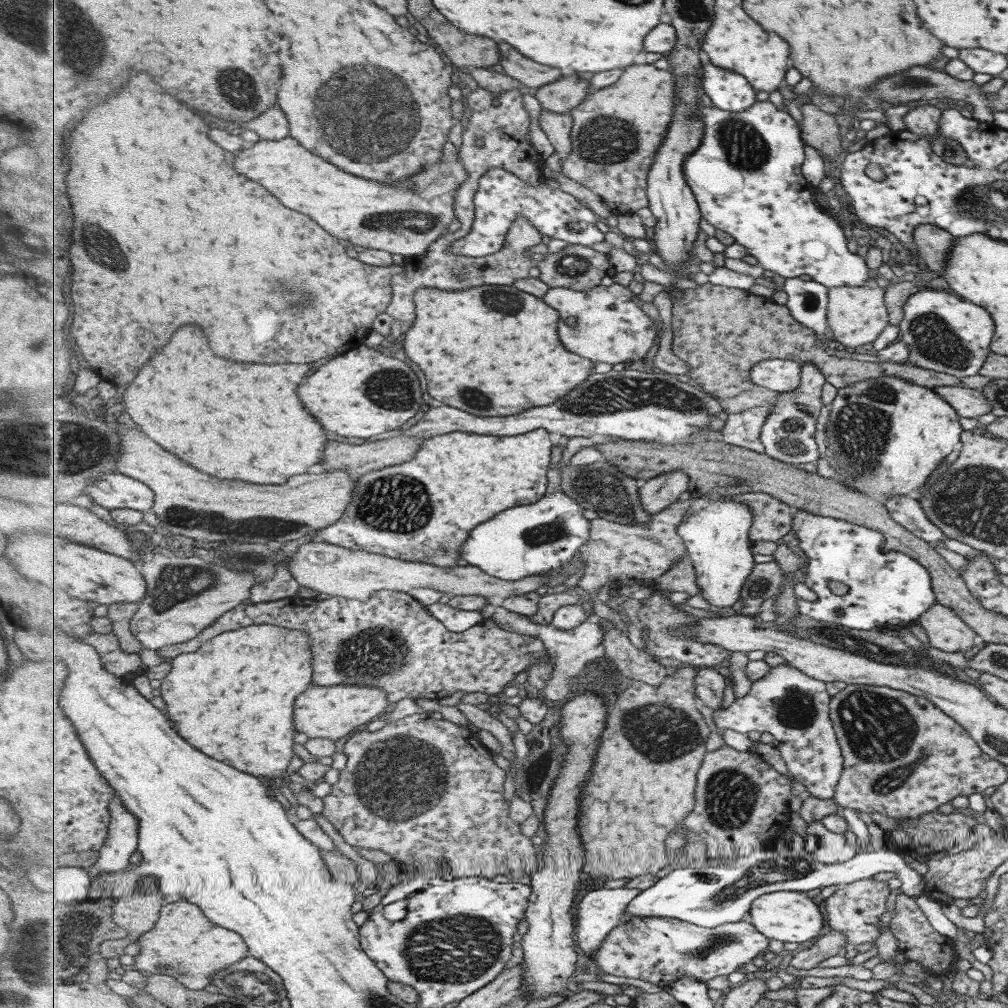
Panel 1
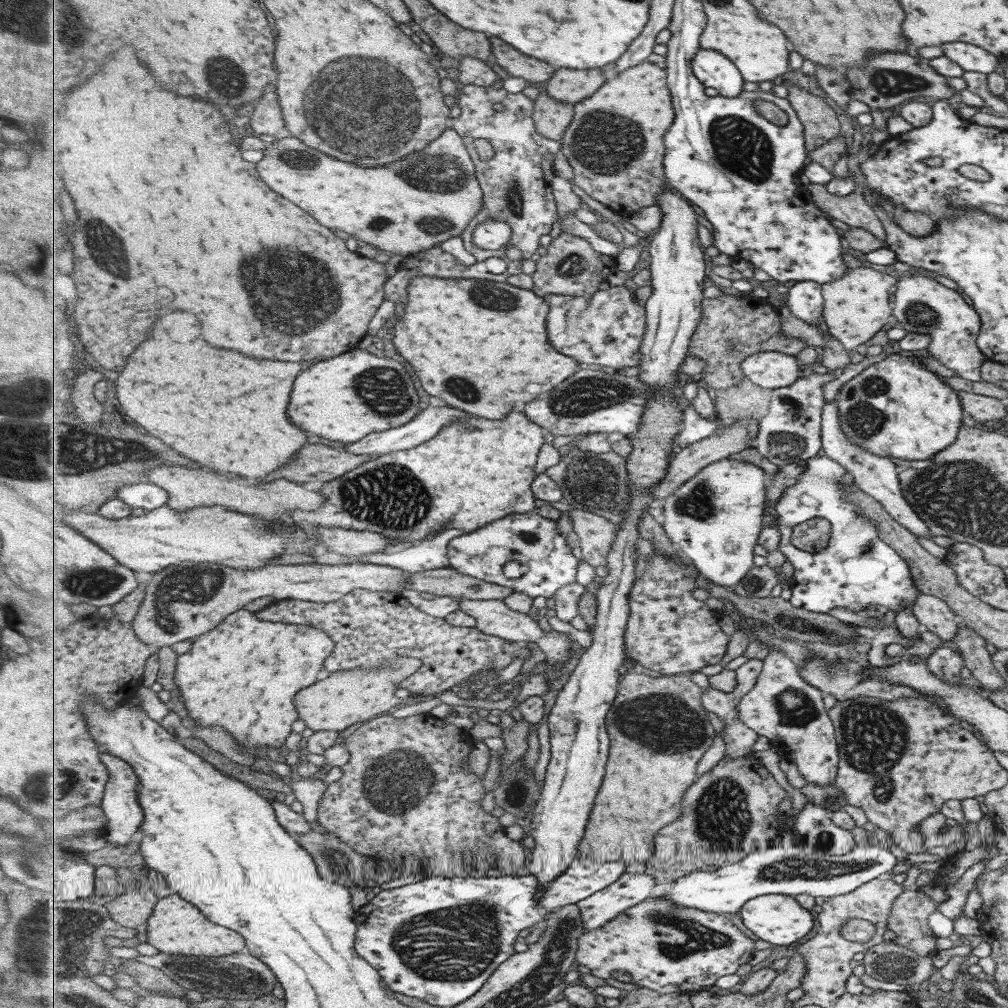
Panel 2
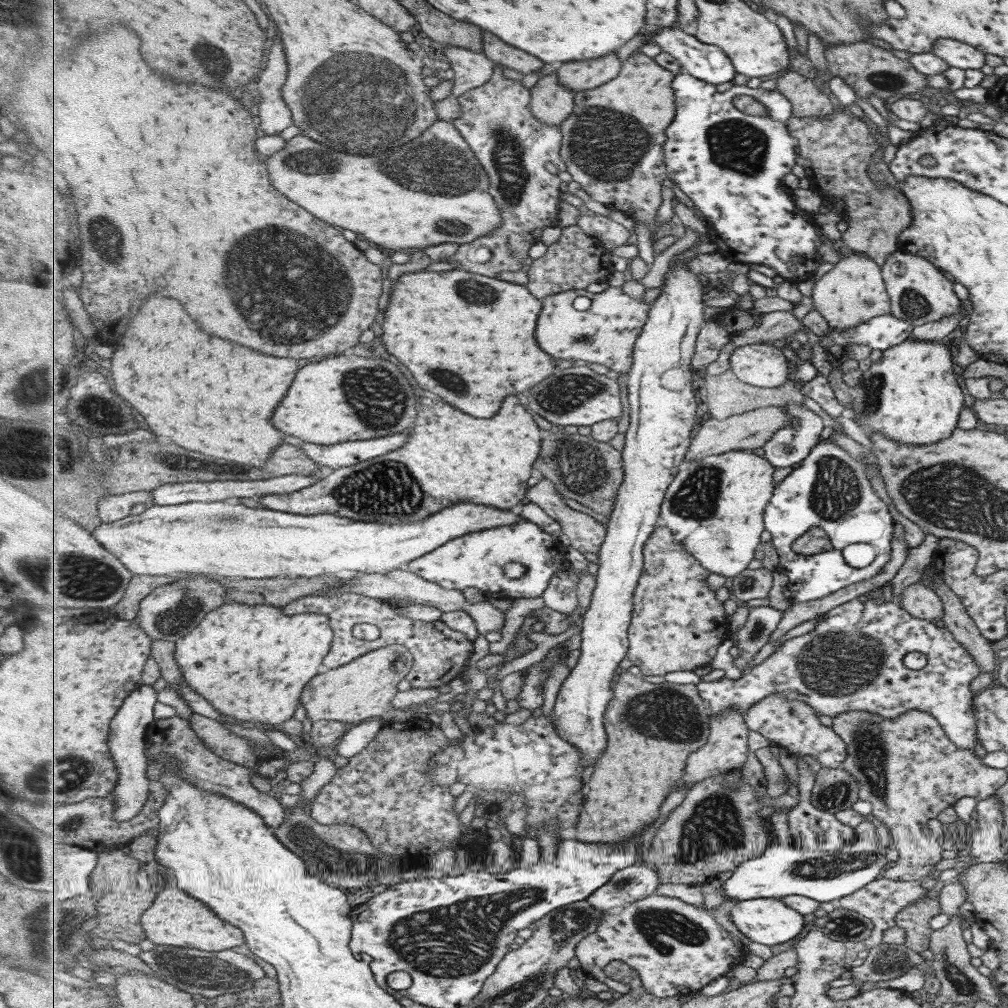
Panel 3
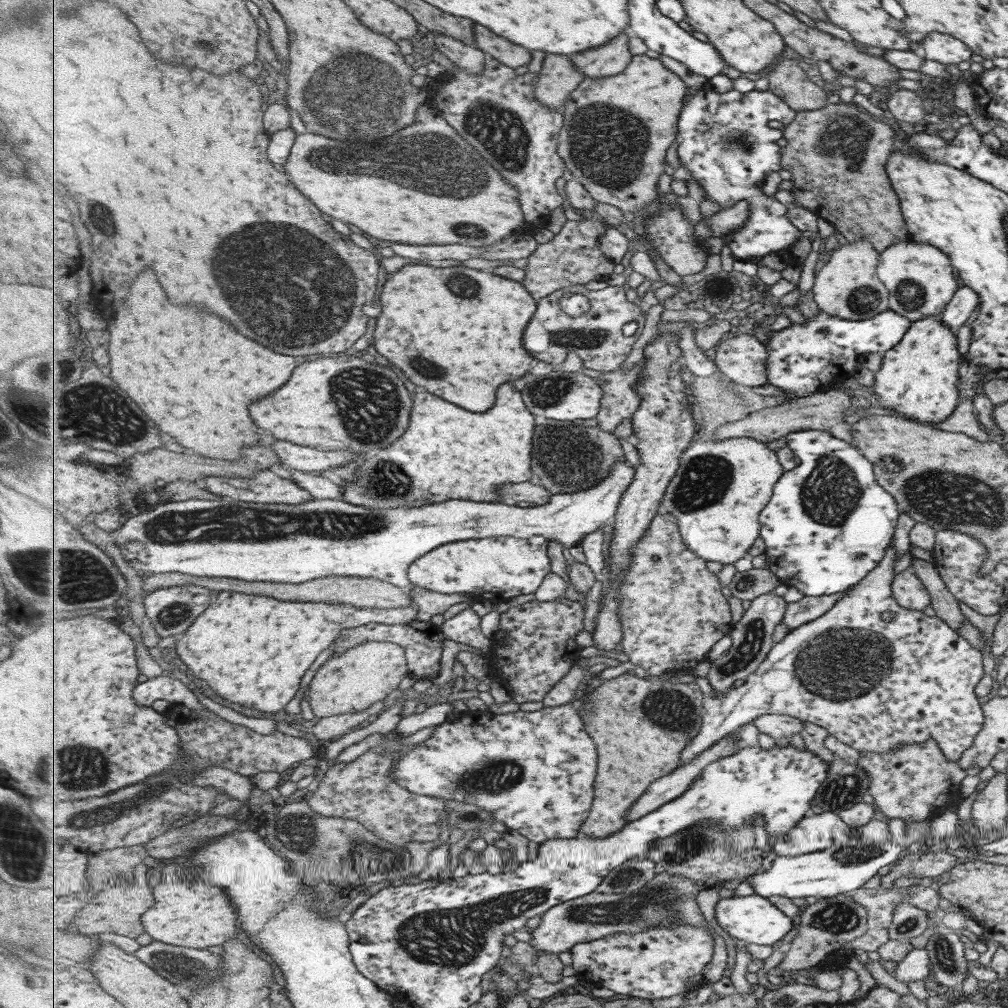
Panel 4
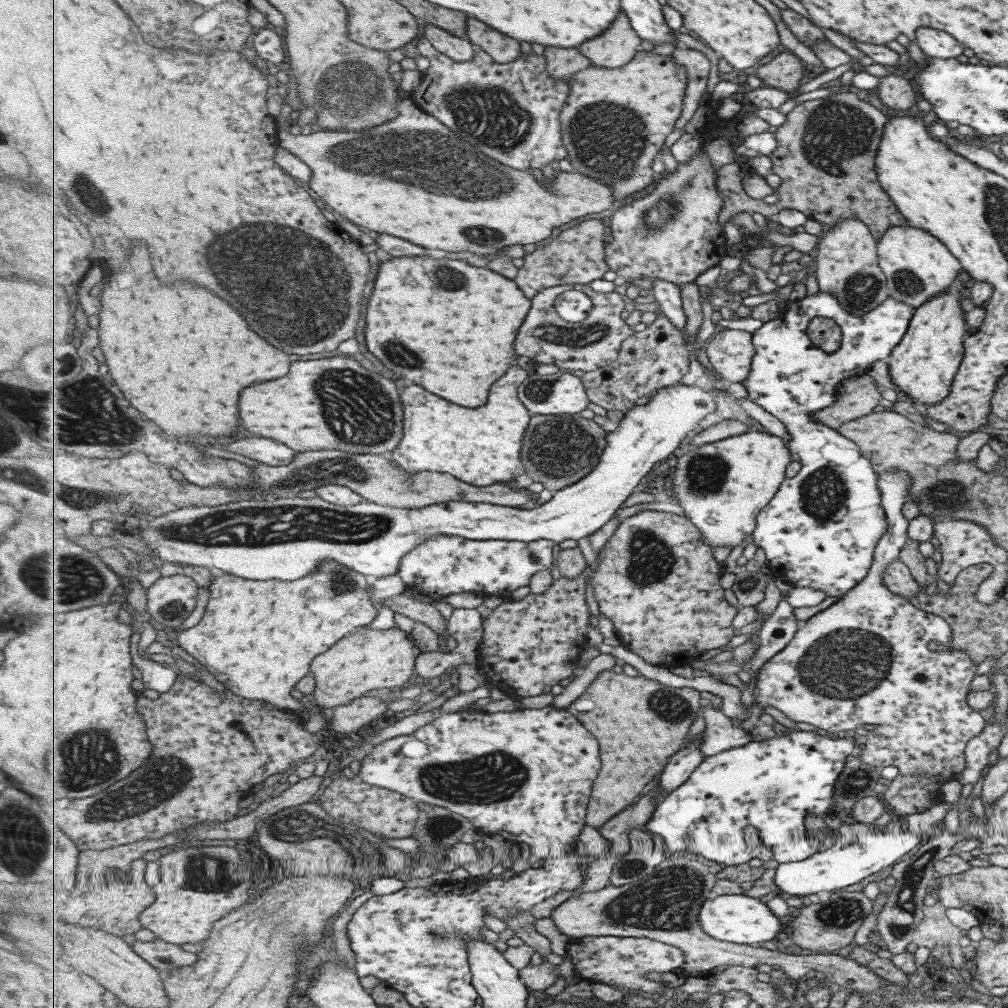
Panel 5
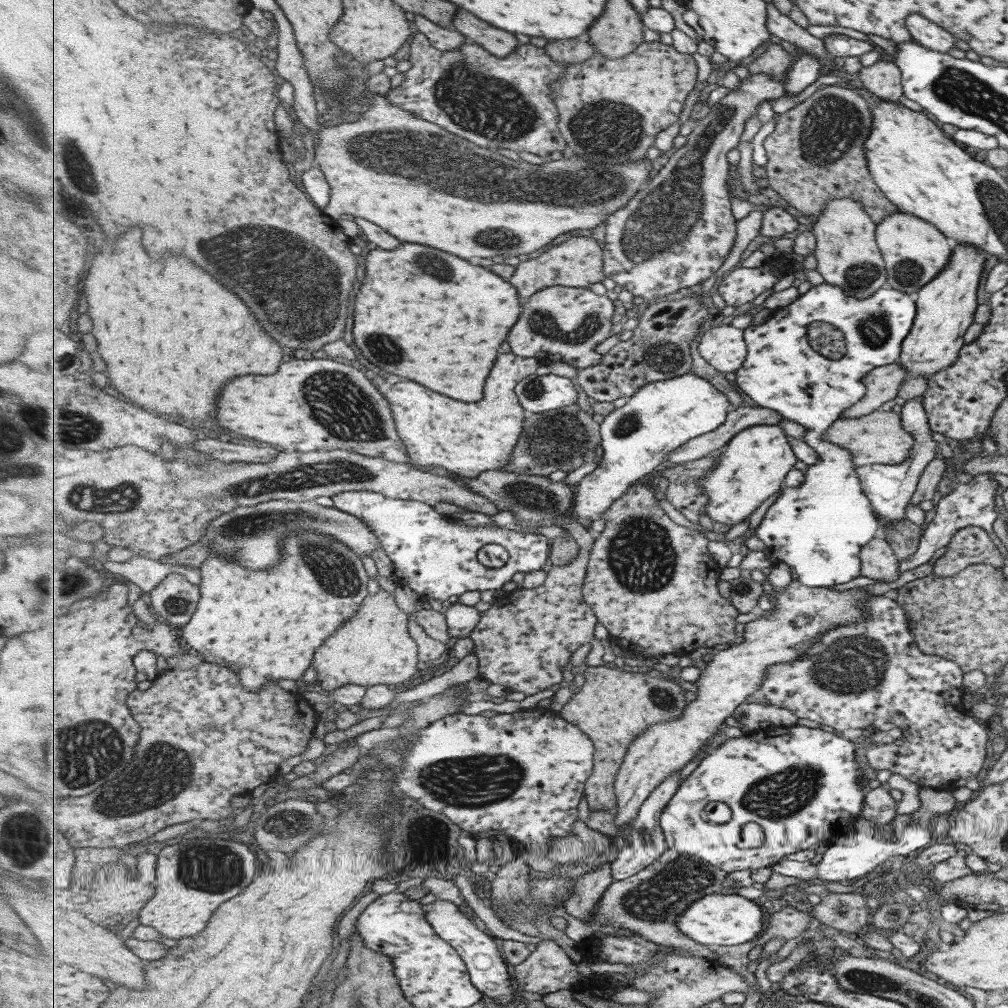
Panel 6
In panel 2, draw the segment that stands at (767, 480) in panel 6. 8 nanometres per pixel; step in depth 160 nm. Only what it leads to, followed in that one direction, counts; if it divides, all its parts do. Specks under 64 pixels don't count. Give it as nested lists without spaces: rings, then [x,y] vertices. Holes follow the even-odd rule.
[[[731,458],[708,464],[695,478],[681,485],[672,495],[664,498],[662,523],[668,537],[687,558],[694,562],[701,575],[711,582],[734,588],[755,567],[755,546],[763,532],[763,512],[767,498],[766,472],[755,463]]]

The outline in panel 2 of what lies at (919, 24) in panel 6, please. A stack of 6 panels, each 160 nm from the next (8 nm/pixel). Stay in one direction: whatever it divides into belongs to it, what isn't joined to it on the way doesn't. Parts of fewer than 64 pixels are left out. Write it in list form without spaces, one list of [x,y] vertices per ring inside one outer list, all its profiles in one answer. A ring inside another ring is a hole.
[[[950,42],[940,45],[943,55],[958,64],[964,71],[989,74],[997,67],[998,56],[978,46],[964,42]]]

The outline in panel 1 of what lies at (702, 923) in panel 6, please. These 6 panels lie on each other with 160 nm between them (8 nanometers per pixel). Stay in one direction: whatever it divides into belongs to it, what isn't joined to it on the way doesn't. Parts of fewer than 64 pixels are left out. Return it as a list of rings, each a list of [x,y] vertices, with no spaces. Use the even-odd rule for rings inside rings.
[[[781,890],[760,896],[755,900],[748,919],[759,929],[759,932],[770,939],[782,942],[807,942],[815,938],[823,928],[823,918],[817,906],[805,893],[797,891]]]

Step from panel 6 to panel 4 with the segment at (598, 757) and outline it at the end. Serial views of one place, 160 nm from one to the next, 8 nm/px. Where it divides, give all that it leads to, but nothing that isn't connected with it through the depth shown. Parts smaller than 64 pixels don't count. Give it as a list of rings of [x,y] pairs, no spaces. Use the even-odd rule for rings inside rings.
[[[623,673],[604,681],[593,691],[589,702],[591,708],[587,706],[580,716],[588,733],[594,737],[594,742],[598,745],[599,776],[594,784],[594,803],[589,812],[589,819],[582,826],[581,836],[605,838],[621,832],[626,824],[629,824],[628,812],[646,794],[650,786],[682,766],[683,752],[703,728],[705,716],[703,700],[702,689],[695,682],[671,684],[658,678],[646,677],[643,673],[634,675]]]

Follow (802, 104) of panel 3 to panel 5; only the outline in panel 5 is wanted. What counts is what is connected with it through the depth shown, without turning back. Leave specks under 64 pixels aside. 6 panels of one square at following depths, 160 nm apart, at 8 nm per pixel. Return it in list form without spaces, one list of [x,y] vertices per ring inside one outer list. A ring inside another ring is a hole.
[[[786,51],[760,66],[755,75],[767,86],[789,91],[793,98],[800,94],[797,90],[806,76],[804,73],[807,72],[801,59]]]

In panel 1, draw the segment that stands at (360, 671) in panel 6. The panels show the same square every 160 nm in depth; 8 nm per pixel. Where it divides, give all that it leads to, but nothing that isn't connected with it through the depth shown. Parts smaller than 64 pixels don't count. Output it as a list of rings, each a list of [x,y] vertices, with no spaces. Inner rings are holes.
[[[343,684],[332,687],[313,685],[300,695],[296,702],[294,711],[296,732],[304,733],[309,739],[330,738],[333,740],[352,735],[378,719],[379,715],[384,715],[390,703],[383,688]]]

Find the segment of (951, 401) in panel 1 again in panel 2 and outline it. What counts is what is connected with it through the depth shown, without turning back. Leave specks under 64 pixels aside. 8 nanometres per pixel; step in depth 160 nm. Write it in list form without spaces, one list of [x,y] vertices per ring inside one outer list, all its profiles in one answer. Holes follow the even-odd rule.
[[[956,391],[962,412],[982,423],[998,422],[1007,414],[1005,401],[971,392]]]

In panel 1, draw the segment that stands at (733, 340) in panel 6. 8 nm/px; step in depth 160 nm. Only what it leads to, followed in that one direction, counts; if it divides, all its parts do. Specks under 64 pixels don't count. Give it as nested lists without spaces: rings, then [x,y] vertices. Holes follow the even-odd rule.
[[[767,359],[752,370],[755,384],[780,392],[791,392],[802,384],[802,364],[787,359]]]

